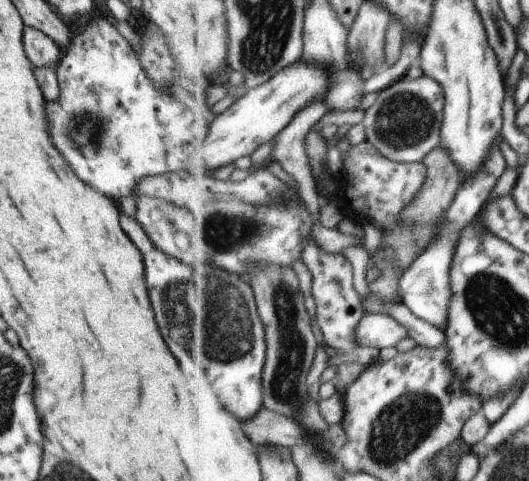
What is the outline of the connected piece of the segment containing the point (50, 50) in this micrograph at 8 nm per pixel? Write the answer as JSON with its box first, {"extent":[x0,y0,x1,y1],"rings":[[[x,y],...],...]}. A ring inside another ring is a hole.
{"extent":[22,25,62,68],"rings":[[[26,25],[22,27],[22,46],[24,46],[26,58],[36,68],[54,67],[62,56],[62,50],[53,40],[39,30]]]}

